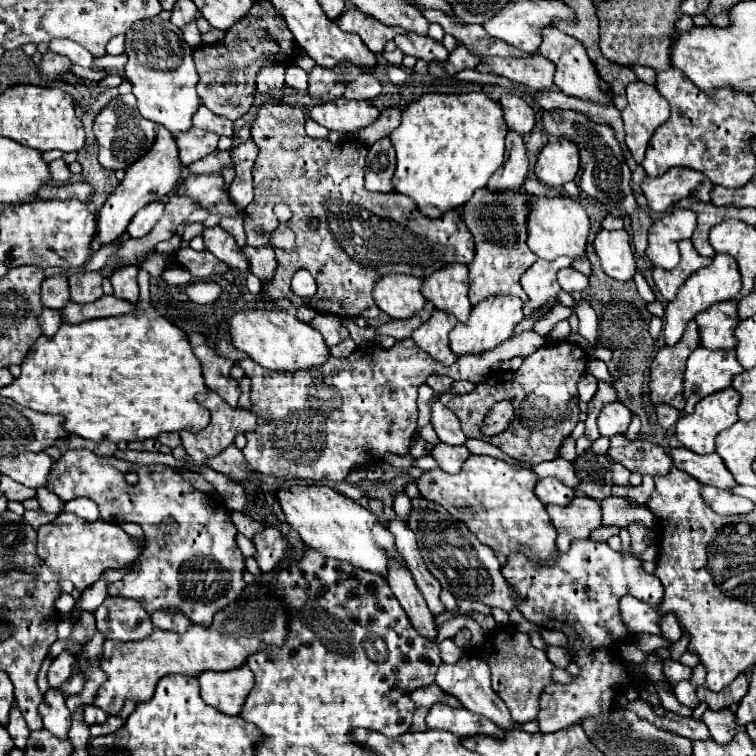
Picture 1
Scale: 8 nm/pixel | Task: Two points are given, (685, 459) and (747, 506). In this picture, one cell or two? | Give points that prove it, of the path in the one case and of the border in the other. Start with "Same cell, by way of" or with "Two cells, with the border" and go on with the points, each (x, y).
Two cells, with the border (702, 485), (714, 486), (717, 488), (722, 488), (723, 490), (730, 490)

